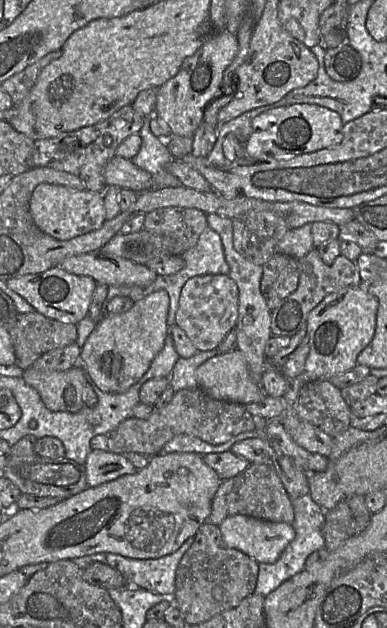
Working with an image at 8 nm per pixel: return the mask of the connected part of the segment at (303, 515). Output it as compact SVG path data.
M304 495L291 499L294 510L294 520L291 524L295 530L294 540L285 548L279 559L272 564L258 563L258 576L253 593L266 596L283 582L301 572L305 567L308 556L325 547L325 540L322 533L326 523L325 510L313 501L311 495Z

